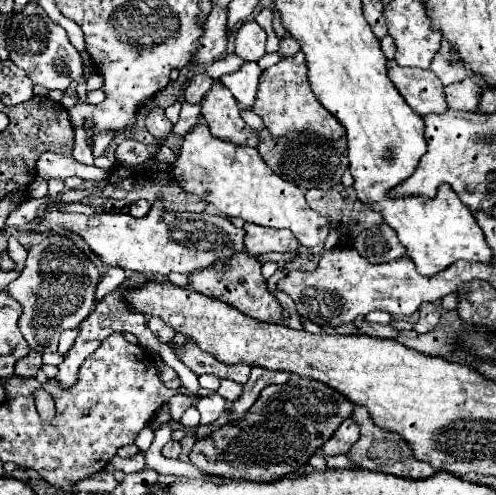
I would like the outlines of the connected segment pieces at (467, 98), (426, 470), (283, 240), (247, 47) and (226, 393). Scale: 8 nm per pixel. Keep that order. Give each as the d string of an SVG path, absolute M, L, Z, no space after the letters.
M463 79L449 87L445 87L445 103L457 111L475 111L475 103L479 103L479 83L475 79Z
M355 407L353 417L359 423L361 439L359 439L359 443L355 443L355 447L351 447L347 457L357 467L369 469L369 471L379 471L379 473L389 473L389 475L397 475L397 477L405 477L405 479L427 479L427 477L435 475L435 469L429 463L419 463L417 459L413 459L411 449L407 449L407 443L403 439L399 439L399 435L389 433L389 431L385 431L381 427L373 427L367 409Z
M245 223L245 251L255 255L265 255L271 251L277 253L295 253L299 249L299 241L287 229L269 229L255 223Z
M245 21L235 35L235 55L243 61L259 61L265 55L265 31L253 21Z
M223 379L221 381L221 387L219 387L219 393L227 399L227 401L235 401L239 395L241 395L243 387L239 383L231 383L229 379Z

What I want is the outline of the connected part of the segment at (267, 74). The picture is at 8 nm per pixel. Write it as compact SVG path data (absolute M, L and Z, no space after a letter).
M299 51L287 59L281 59L273 67L265 69L259 79L257 97L251 109L263 119L271 135L285 135L289 131L311 131L323 135L325 139L339 139L345 133L343 125L333 115L327 115L327 111L323 111L323 105L315 99L311 85L307 81L305 67L307 67L305 55Z

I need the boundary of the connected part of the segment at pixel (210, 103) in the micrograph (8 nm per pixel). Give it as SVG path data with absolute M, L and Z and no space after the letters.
M213 81L213 87L203 95L201 101L201 115L211 127L211 133L215 137L227 139L237 145L255 145L259 143L257 131L245 125L245 121L239 115L239 105L231 91L221 83Z

